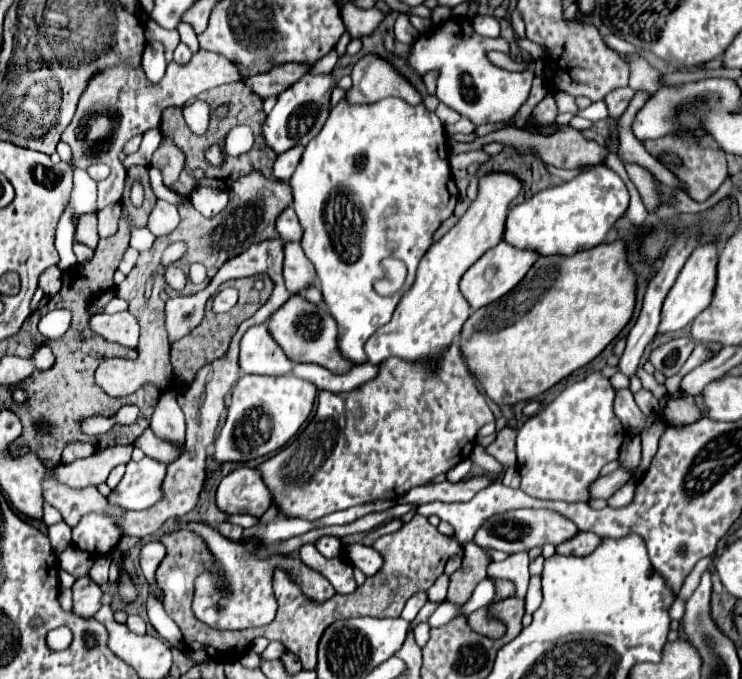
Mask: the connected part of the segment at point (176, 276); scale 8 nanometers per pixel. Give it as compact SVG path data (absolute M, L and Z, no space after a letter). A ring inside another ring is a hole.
M168 266L168 268L166 268L164 280L166 280L166 284L168 284L170 288L174 288L176 292L186 286L186 274L184 274L180 268L176 268L176 266Z

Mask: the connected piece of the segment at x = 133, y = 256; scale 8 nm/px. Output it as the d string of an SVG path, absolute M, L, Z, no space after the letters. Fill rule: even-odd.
M132 247L127 249L118 266L118 270L122 272L122 274L128 274L128 272L131 271L136 263L138 253L139 252Z

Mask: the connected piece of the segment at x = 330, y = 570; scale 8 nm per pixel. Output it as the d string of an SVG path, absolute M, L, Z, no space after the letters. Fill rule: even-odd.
M306 544L300 548L300 558L306 566L317 570L330 580L330 584L336 588L336 592L346 595L356 590L356 580L352 574L354 568L348 560L343 560L341 557L326 559L320 556L320 552L312 544Z

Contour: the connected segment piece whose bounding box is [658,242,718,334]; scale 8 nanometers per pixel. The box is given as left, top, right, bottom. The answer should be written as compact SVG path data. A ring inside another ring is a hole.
M716 242L700 244L692 252L692 256L684 264L682 272L678 274L676 284L672 286L672 290L668 292L668 296L664 300L662 322L658 326L658 334L666 332L666 330L680 330L680 328L684 328L702 310L708 308L708 304L712 302L712 296L714 296L714 288L716 288L716 264L718 264L718 244Z

